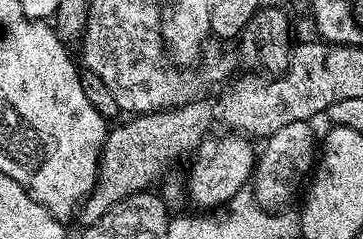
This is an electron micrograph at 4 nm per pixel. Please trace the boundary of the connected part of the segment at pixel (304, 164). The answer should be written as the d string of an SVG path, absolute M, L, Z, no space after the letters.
M311 121L286 124L286 128L278 128L278 132L274 132L263 143L264 151L259 151L250 179L250 189L263 209L276 212L287 207L284 205L296 193L301 193L306 179L313 173L318 157L318 134L316 136L312 131L312 125Z

